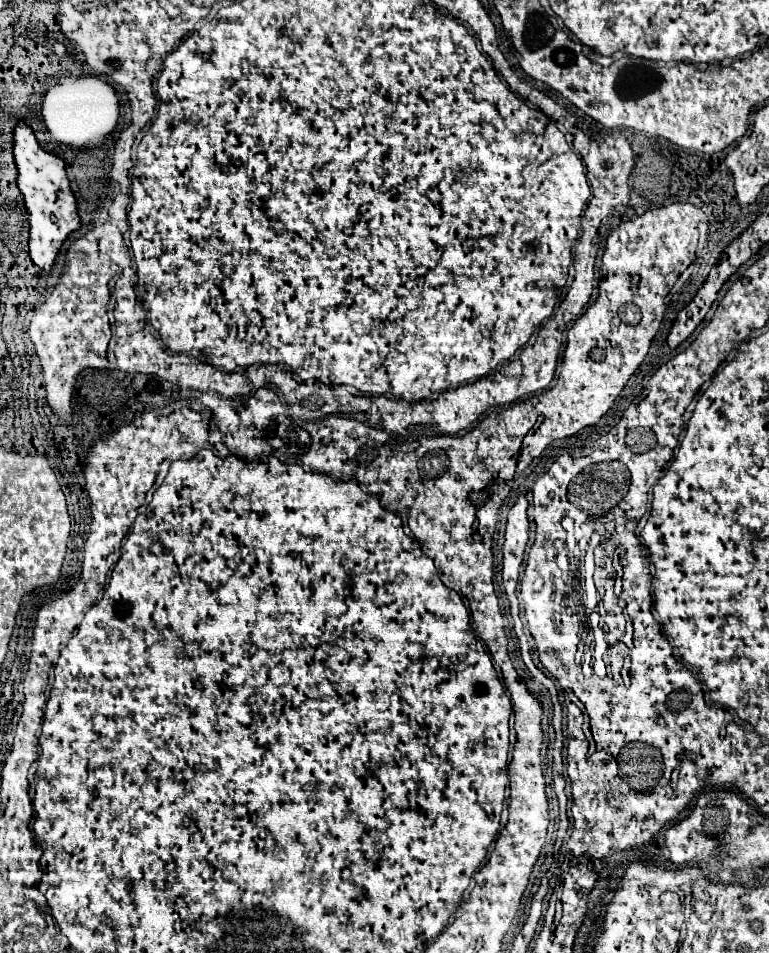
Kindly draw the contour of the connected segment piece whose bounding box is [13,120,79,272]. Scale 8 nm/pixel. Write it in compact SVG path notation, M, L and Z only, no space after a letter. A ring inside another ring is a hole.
M17 120L13 130L13 156L17 164L17 188L25 198L25 208L29 214L29 256L31 260L43 268L45 272L51 270L51 264L63 244L63 240L79 228L79 214L77 204L69 188L69 178L65 174L65 164L55 154L45 152L37 140L33 130L23 122Z

